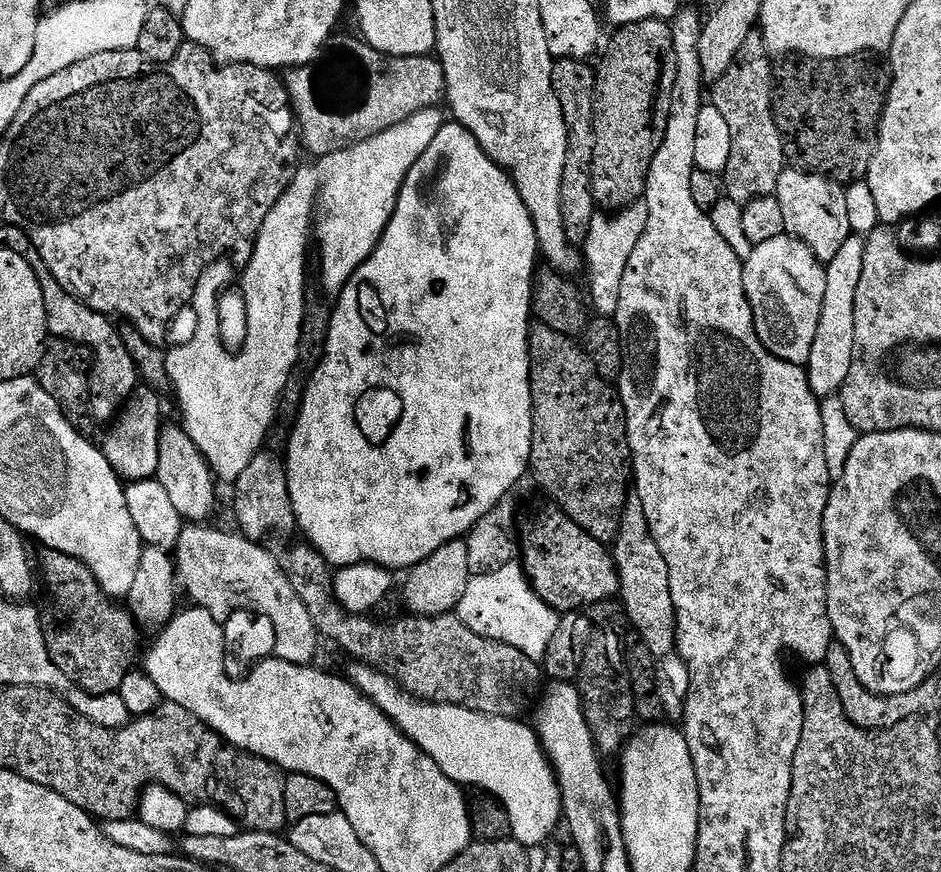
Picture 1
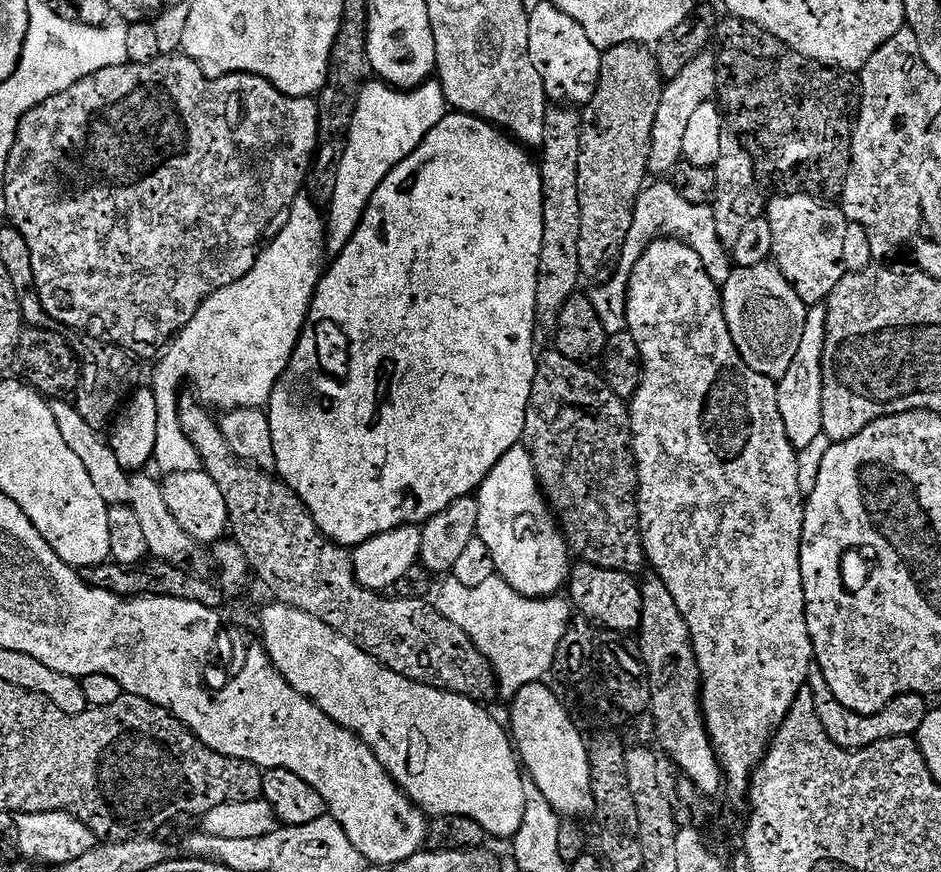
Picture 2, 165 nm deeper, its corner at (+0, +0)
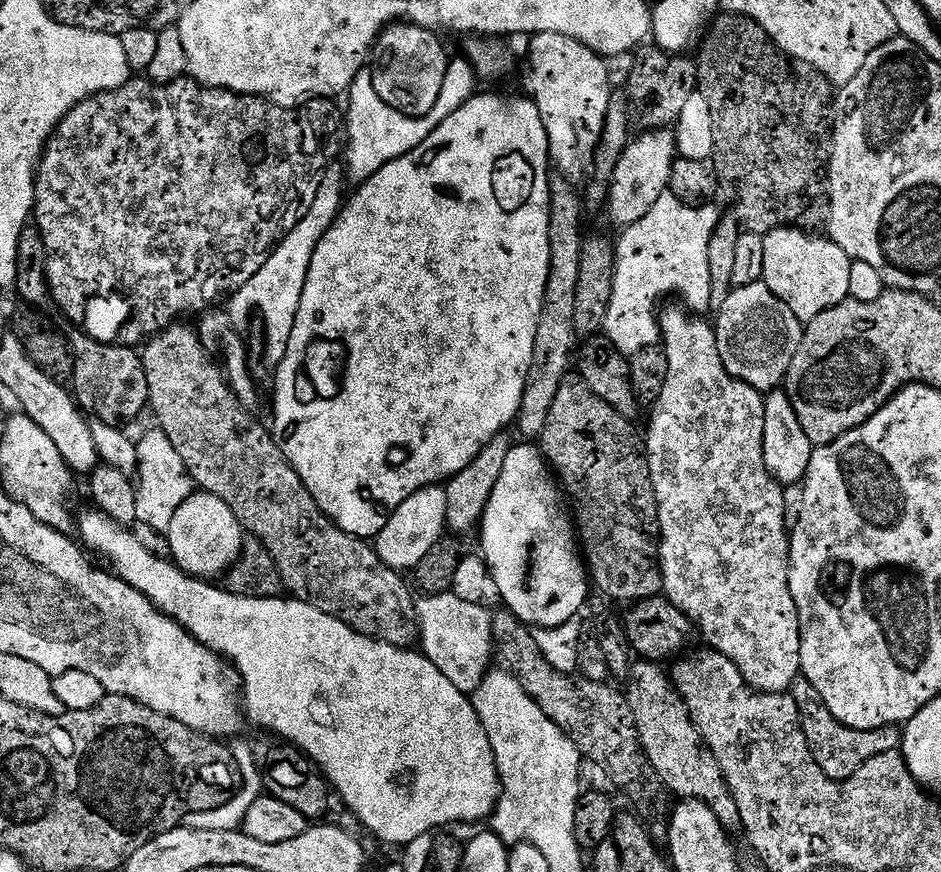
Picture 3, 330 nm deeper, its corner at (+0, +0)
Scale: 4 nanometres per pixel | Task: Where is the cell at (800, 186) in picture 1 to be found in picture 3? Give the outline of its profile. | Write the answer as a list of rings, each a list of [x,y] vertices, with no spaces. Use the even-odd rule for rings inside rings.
[[[789,226],[775,228],[763,236],[766,255],[762,282],[775,296],[782,298],[782,302],[786,302],[786,306],[790,306],[790,310],[794,310],[794,314],[802,322],[818,318],[818,314],[822,314],[826,310],[838,306],[843,300],[849,299],[850,266],[853,262],[846,254],[846,250],[842,250],[842,246],[838,246],[833,240],[829,240],[823,235],[820,235],[821,237],[808,235],[812,234],[799,226]]]

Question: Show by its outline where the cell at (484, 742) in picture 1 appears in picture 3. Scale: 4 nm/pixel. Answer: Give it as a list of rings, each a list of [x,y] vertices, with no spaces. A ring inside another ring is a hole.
[[[99,510],[91,511],[92,512],[86,513],[85,516],[81,518],[81,520],[79,517],[78,520],[78,532],[80,528],[81,536],[79,536],[79,539],[82,541],[83,547],[87,549],[89,553],[97,552],[98,555],[105,556],[105,558],[108,559],[110,563],[112,563],[110,568],[111,571],[115,573],[115,575],[119,576],[120,579],[127,582],[127,584],[130,586],[134,586],[134,590],[138,590],[141,594],[143,594],[143,596],[145,596],[145,598],[150,601],[159,612],[164,612],[169,616],[170,619],[178,621],[178,623],[180,623],[180,625],[182,625],[183,628],[186,629],[186,631],[188,631],[189,634],[195,638],[195,640],[197,640],[197,642],[199,642],[199,644],[206,645],[206,647],[208,647],[211,652],[219,654],[225,661],[231,662],[234,665],[242,681],[242,708],[246,713],[247,719],[251,721],[251,723],[253,720],[253,722],[256,723],[260,728],[269,728],[270,731],[277,732],[277,734],[280,735],[282,739],[284,739],[281,741],[287,742],[289,745],[299,748],[300,751],[303,752],[304,755],[307,756],[308,759],[311,760],[312,763],[324,773],[324,779],[327,780],[329,785],[331,785],[331,787],[334,789],[335,795],[337,792],[337,794],[340,795],[342,799],[344,799],[345,806],[348,807],[349,810],[352,811],[362,823],[364,823],[364,828],[366,831],[373,832],[373,834],[376,835],[377,838],[380,839],[384,844],[397,844],[397,846],[403,846],[409,844],[410,842],[414,842],[414,838],[422,838],[423,836],[435,833],[437,830],[440,830],[435,830],[435,828],[440,828],[443,826],[443,824],[468,824],[471,822],[471,820],[487,821],[489,817],[491,817],[492,811],[494,811],[496,808],[496,803],[500,801],[500,779],[498,778],[498,770],[496,769],[496,759],[494,758],[492,747],[490,746],[490,738],[486,738],[486,730],[482,726],[482,722],[474,710],[469,693],[458,690],[458,686],[454,686],[454,682],[450,682],[450,678],[446,678],[446,674],[442,674],[442,670],[438,670],[438,666],[434,666],[434,662],[430,662],[419,651],[413,650],[412,648],[395,648],[386,642],[375,640],[369,636],[364,636],[361,632],[355,632],[349,624],[344,624],[338,618],[334,618],[330,614],[326,614],[322,610],[318,610],[313,604],[307,604],[306,602],[302,602],[301,600],[297,600],[295,598],[277,598],[274,600],[267,600],[266,598],[242,598],[233,592],[223,590],[222,588],[221,590],[215,588],[215,586],[212,585],[215,583],[209,582],[204,578],[197,578],[188,575],[188,573],[184,572],[181,568],[176,567],[175,563],[173,563],[171,559],[165,558],[165,560],[163,560],[162,557],[155,556],[155,554],[152,553],[151,550],[148,549],[147,546],[144,545],[134,533],[132,533],[132,530],[129,530],[123,524],[114,523],[114,521],[112,521],[106,513]]]

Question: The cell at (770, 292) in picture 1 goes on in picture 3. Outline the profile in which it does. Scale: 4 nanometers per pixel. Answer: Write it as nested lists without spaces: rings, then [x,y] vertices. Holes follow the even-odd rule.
[[[763,282],[733,287],[726,298],[726,306],[715,313],[714,327],[722,366],[726,366],[734,378],[758,389],[761,394],[783,385],[784,376],[790,370],[790,362],[794,362],[794,354],[798,354],[805,329],[794,310],[790,310],[790,306],[786,306],[786,302],[775,296]]]

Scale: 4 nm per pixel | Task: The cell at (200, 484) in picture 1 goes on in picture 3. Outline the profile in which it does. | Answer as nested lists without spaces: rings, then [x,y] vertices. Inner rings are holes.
[[[203,490],[193,491],[182,506],[178,506],[174,519],[166,533],[171,559],[176,567],[197,578],[223,577],[240,557],[244,545],[245,530],[234,518],[234,510],[214,494]]]

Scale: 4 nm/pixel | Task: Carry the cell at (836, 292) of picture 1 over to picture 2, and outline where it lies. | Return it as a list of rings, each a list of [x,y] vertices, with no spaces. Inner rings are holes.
[[[812,306],[808,309],[806,330],[802,330],[802,342],[798,345],[798,354],[790,362],[790,370],[777,383],[778,410],[786,426],[786,438],[797,450],[808,448],[816,439],[821,439],[822,426],[822,350],[826,346],[827,307]]]

